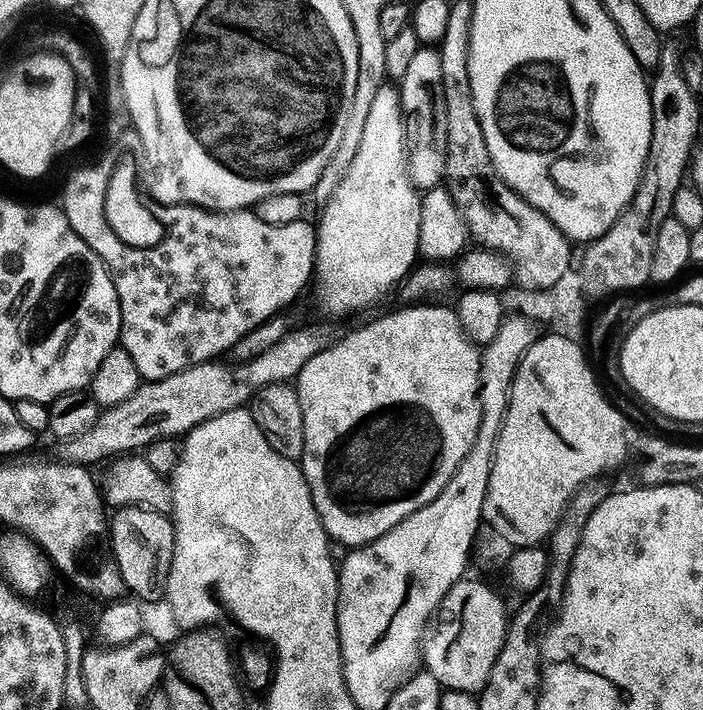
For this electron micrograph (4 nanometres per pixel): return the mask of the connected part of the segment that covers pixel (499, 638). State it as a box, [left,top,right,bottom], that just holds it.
[422,578,510,694]

